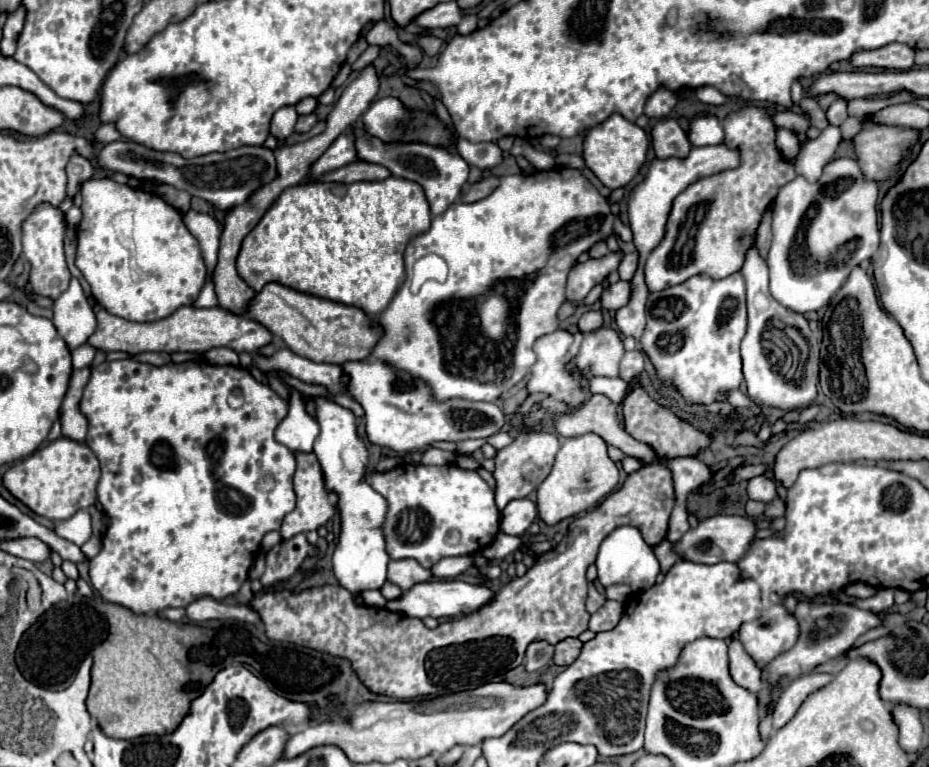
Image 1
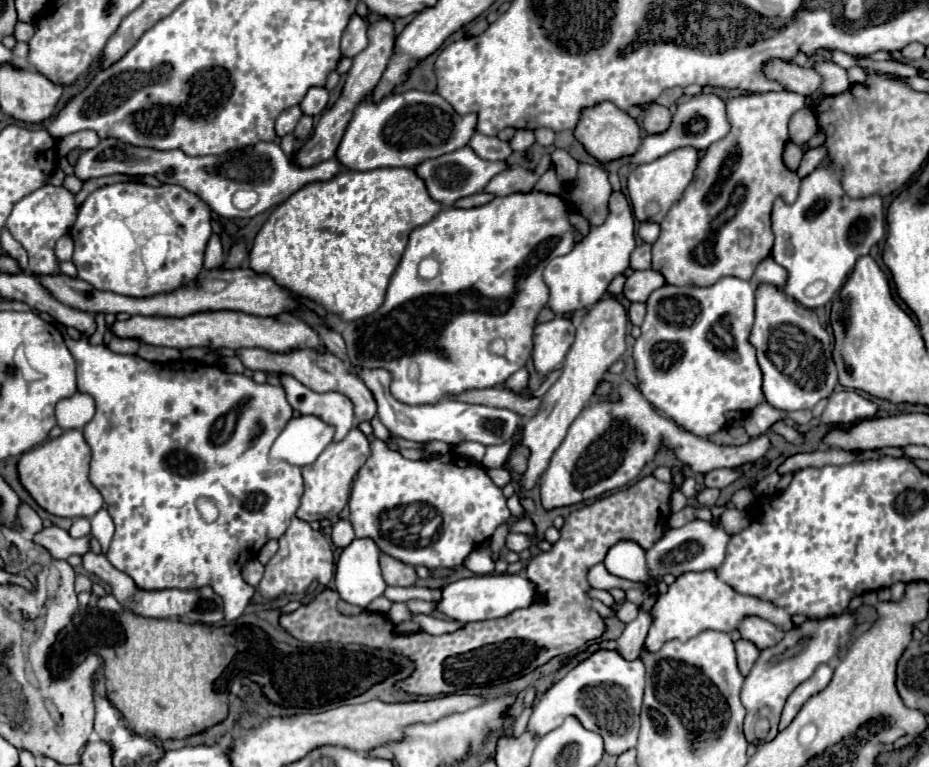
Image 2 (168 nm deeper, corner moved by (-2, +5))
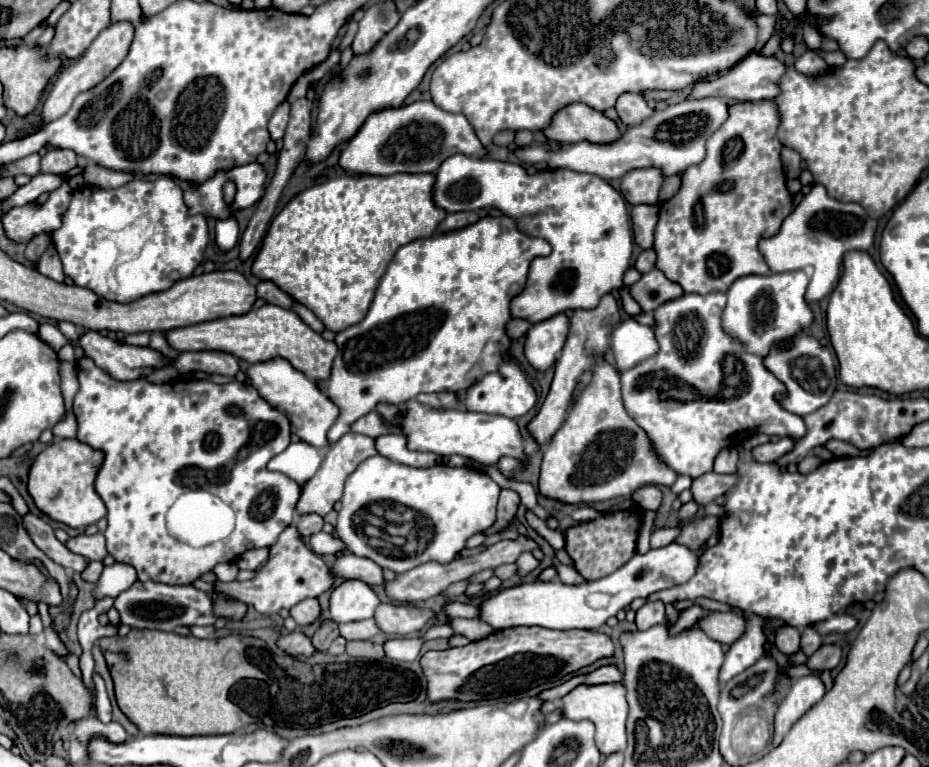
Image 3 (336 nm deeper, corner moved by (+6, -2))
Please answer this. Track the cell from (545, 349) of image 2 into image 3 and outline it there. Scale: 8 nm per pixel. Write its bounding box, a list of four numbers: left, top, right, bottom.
[526,313,568,371]

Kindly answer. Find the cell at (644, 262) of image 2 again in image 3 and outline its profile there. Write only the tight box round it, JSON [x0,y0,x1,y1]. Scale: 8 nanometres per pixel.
[636,249,656,273]

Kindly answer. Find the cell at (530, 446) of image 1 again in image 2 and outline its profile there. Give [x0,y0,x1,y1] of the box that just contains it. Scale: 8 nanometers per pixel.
[520,298,628,490]

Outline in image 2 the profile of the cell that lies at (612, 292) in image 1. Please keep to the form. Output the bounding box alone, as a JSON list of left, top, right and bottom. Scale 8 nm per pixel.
[624,270,664,302]

